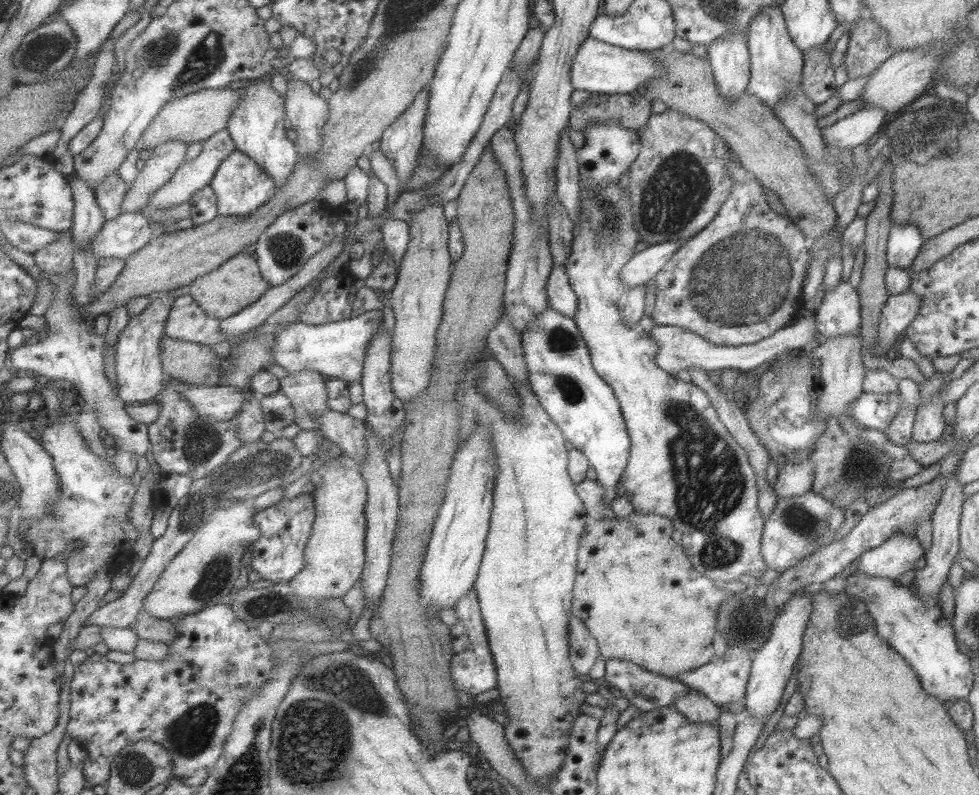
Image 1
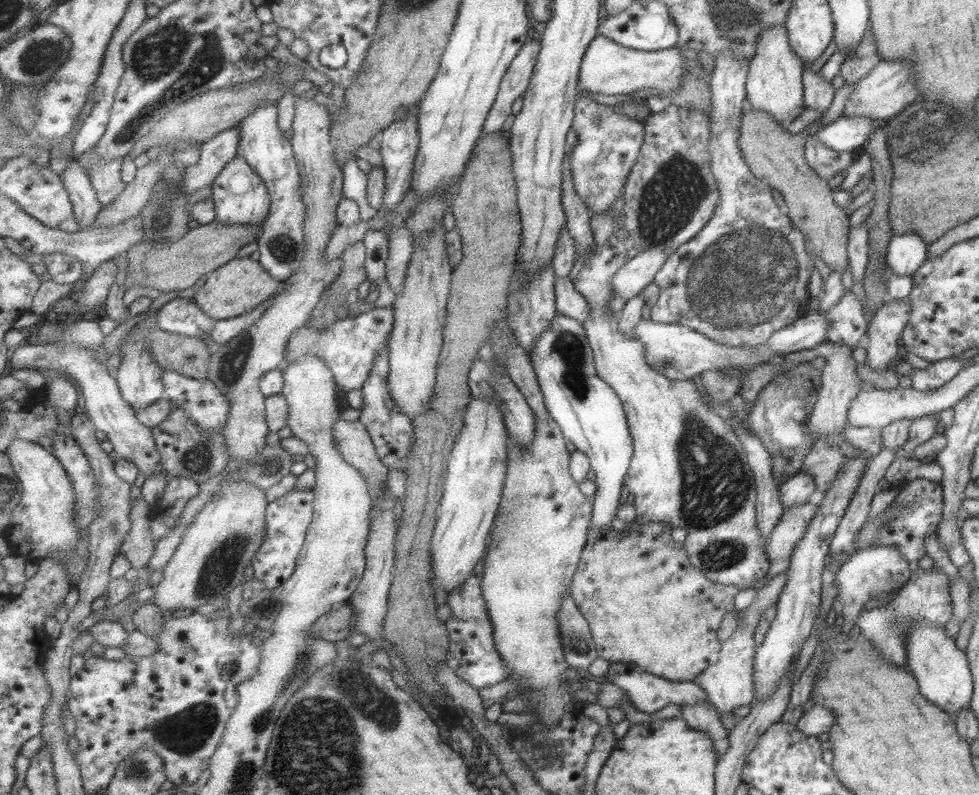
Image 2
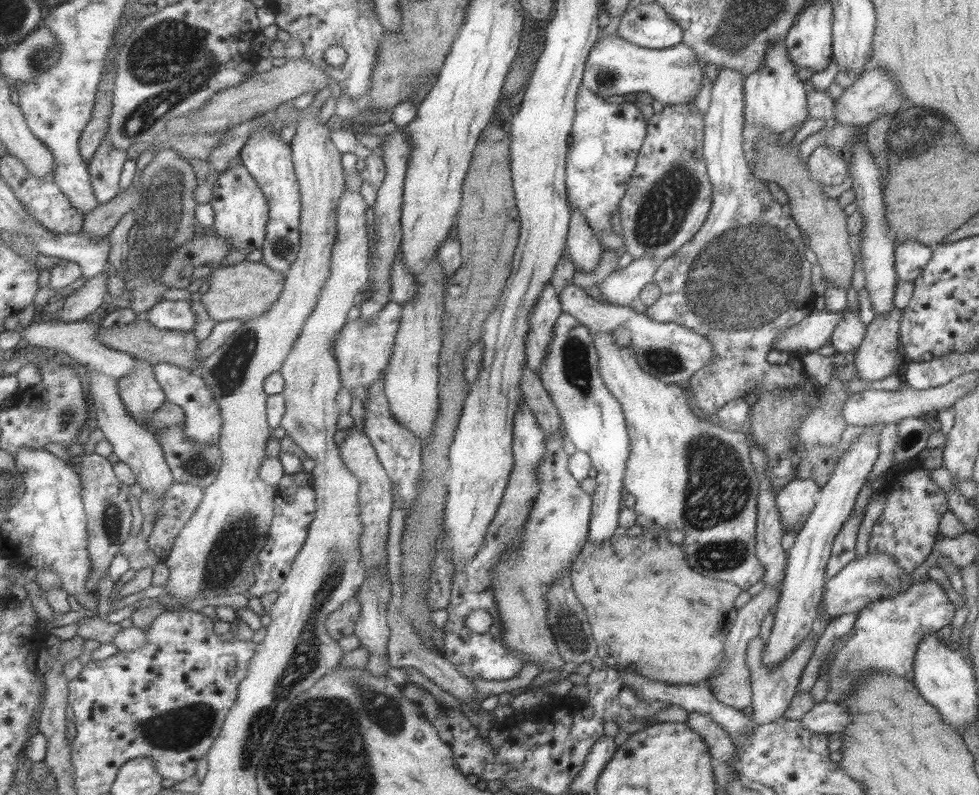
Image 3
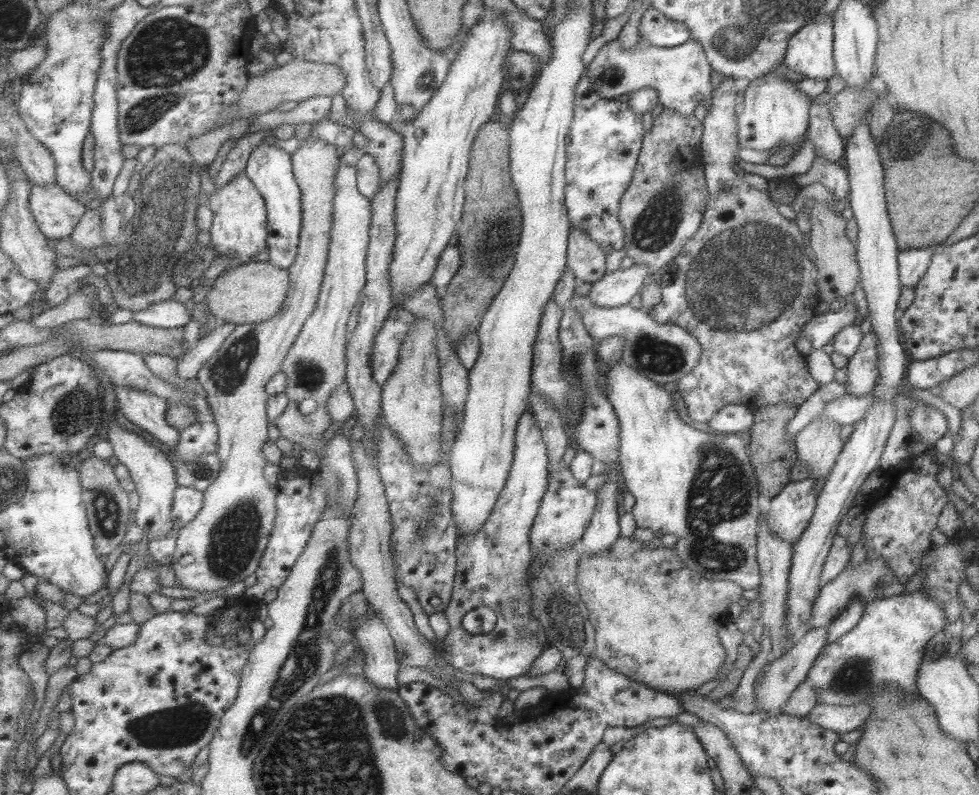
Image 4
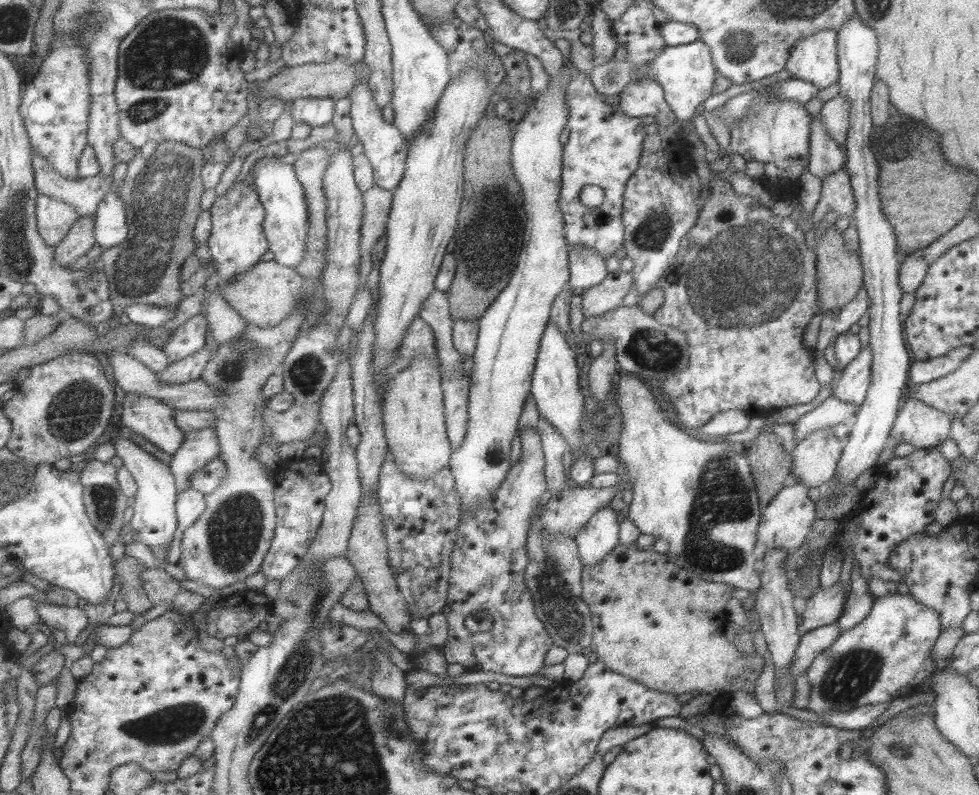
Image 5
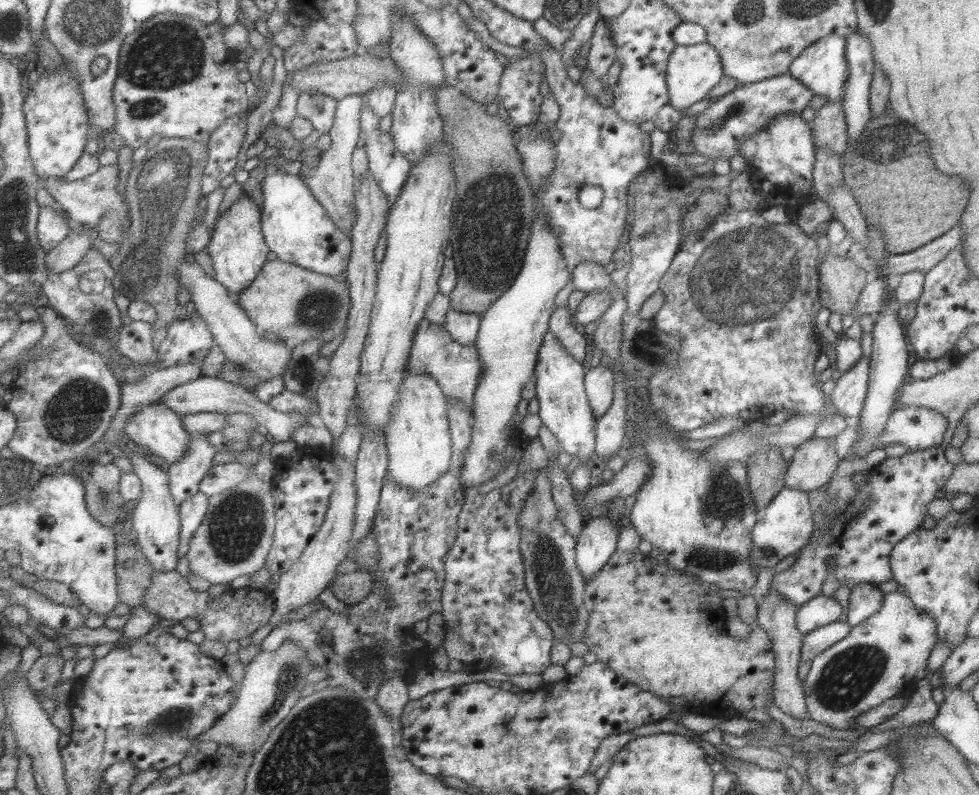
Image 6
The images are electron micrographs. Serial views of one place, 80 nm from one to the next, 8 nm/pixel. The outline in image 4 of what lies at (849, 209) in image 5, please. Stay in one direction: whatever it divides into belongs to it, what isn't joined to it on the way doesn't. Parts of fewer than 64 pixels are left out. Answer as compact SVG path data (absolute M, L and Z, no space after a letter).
M814 157L807 172L796 175L790 181L801 187L819 182L833 192L833 198L826 201L832 207L839 199L848 196L848 172L843 162L836 163L823 157Z

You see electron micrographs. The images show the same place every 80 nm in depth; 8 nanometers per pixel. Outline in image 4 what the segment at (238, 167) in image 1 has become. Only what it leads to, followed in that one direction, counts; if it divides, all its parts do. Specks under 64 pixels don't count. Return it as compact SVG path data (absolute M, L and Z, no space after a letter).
M246 170L237 173L222 187L213 188L213 191L209 194L208 203L214 210L214 225L213 229L210 230L211 242L219 251L220 256L235 258L235 260L231 260L231 265L228 268L235 268L236 266L251 263L256 260L255 256L259 252L263 252L265 248L268 248L268 206L266 199L261 194L258 186L255 186L255 183L249 178Z

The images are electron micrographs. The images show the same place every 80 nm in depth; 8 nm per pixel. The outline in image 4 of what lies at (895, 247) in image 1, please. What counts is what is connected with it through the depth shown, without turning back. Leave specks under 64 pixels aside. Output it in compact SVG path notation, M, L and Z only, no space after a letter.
M908 248L897 253L898 280L903 288L913 288L927 271L932 249Z

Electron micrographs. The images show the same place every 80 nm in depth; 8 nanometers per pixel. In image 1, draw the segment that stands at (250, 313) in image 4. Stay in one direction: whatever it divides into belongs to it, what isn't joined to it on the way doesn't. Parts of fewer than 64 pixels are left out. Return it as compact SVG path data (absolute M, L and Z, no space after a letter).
M241 253L225 262L221 268L213 270L210 274L197 278L191 286L173 290L171 294L175 298L179 296L192 295L193 299L209 314L214 315L221 320L229 319L235 314L241 313L241 310L255 304L259 298L263 298L273 285L263 279L261 268L257 259L251 254Z

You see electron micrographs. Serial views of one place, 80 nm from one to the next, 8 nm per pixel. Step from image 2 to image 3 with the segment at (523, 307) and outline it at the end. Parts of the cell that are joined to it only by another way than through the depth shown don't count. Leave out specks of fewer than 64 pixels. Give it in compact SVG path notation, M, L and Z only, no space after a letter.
M552 282L547 284L543 293L545 294L541 294L539 304L535 304L533 312L530 313L531 332L529 332L526 347L528 365L539 376L545 359L549 354L554 355L548 347L552 346L558 318L563 314L560 294L555 290Z

